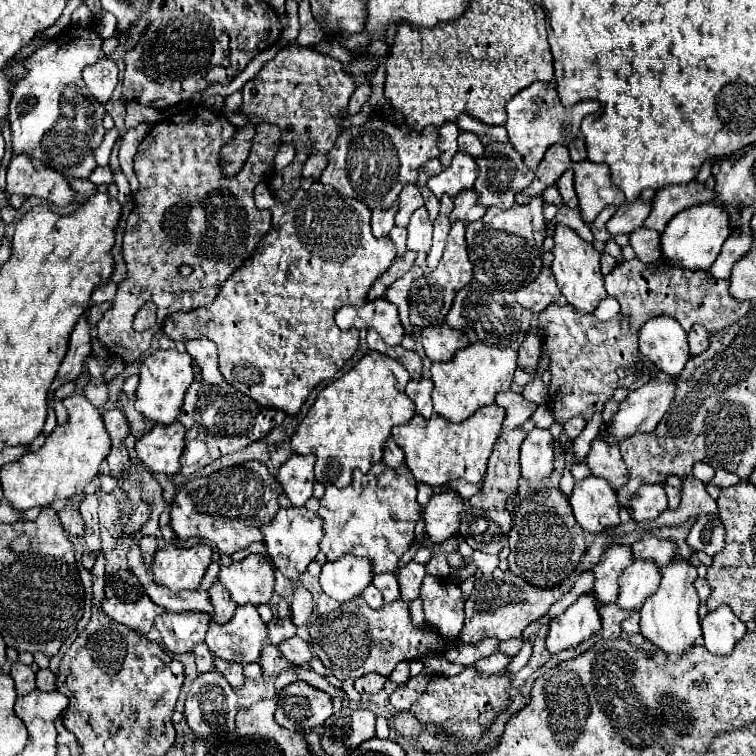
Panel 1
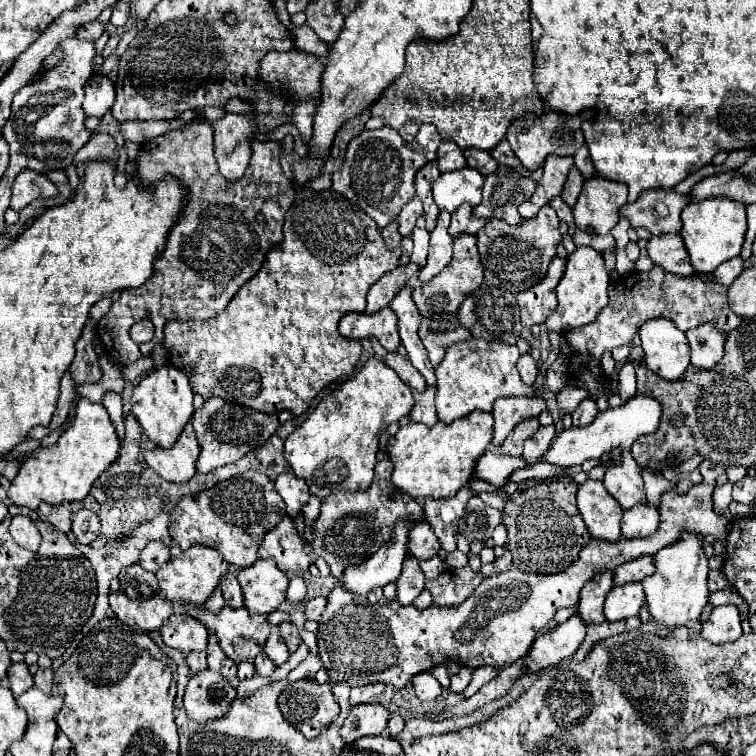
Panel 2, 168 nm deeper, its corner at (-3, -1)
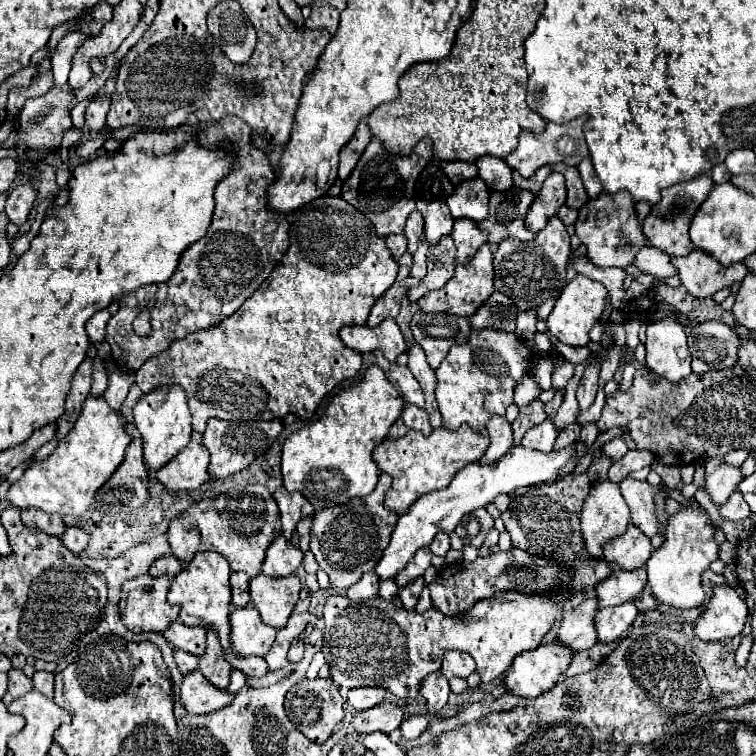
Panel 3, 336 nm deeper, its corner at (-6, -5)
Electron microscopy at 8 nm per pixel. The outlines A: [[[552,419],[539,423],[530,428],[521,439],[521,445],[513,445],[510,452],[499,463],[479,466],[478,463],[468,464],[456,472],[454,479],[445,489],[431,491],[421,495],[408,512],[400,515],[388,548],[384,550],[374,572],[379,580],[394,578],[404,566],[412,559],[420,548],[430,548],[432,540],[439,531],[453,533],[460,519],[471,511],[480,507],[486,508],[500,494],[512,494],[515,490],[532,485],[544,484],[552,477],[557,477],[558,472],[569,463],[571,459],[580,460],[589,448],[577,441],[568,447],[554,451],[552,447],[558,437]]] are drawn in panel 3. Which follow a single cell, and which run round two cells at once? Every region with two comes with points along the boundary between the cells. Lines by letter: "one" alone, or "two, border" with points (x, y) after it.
A: two, border (520, 445), (542, 452), (553, 450)

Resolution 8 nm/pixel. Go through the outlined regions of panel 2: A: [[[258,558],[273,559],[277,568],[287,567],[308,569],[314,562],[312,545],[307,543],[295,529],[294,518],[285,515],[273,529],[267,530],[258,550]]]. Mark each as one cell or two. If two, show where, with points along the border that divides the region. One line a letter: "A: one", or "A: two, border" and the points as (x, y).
A: one

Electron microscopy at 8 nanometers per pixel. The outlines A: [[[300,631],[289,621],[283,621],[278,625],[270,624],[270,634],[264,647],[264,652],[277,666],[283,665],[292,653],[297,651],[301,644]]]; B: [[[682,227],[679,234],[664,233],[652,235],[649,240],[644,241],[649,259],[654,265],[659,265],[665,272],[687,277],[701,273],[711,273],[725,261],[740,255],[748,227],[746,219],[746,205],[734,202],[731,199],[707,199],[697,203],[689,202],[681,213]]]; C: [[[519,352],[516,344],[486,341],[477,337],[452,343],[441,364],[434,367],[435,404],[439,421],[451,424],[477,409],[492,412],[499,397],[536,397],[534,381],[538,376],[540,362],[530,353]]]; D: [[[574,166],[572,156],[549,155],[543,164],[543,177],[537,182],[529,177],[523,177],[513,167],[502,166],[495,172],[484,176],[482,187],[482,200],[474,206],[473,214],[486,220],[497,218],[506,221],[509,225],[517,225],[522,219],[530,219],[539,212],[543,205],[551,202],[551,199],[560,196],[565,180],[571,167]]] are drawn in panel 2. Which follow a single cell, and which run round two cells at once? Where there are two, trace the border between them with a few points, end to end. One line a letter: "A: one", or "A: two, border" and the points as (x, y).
A: two, border (278, 625), (280, 637), (291, 653)
B: two, border (679, 234), (690, 265), (696, 271)
C: two, border (520, 354), (515, 367), (524, 382), (533, 384)
D: two, border (537, 183), (532, 193), (517, 208), (522, 218)

